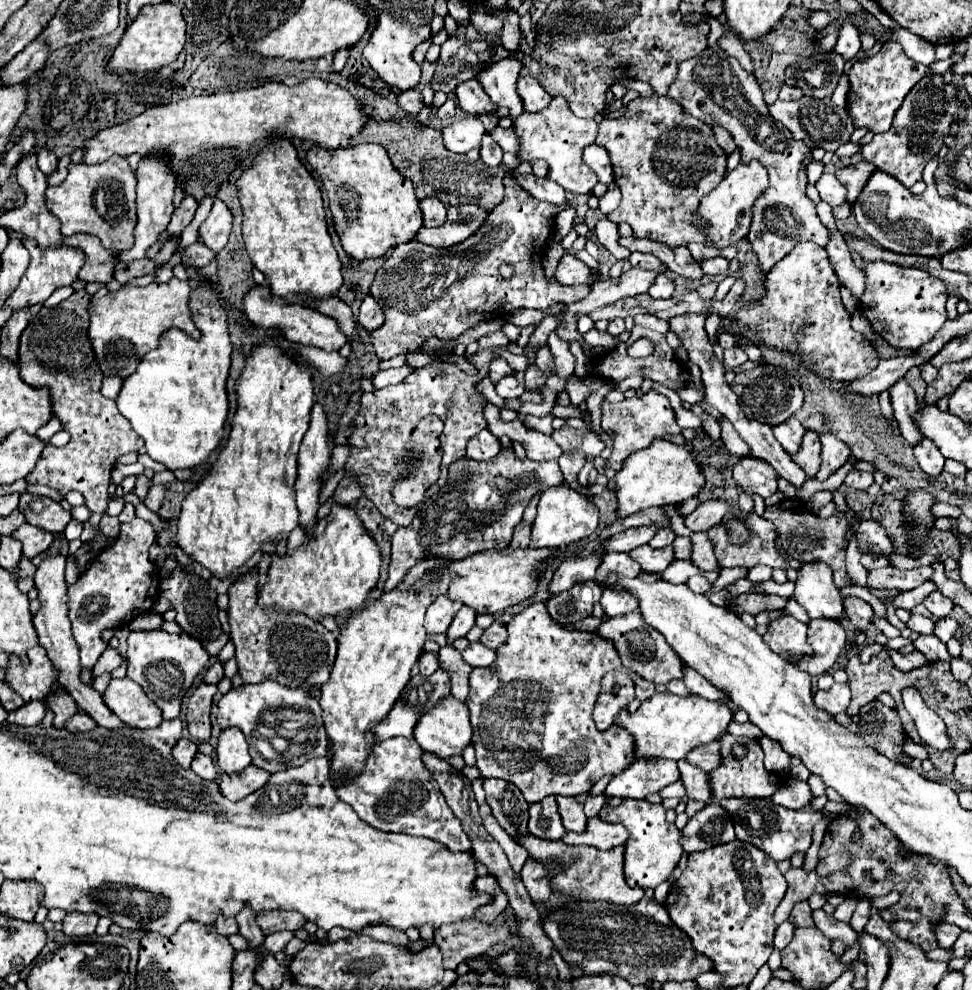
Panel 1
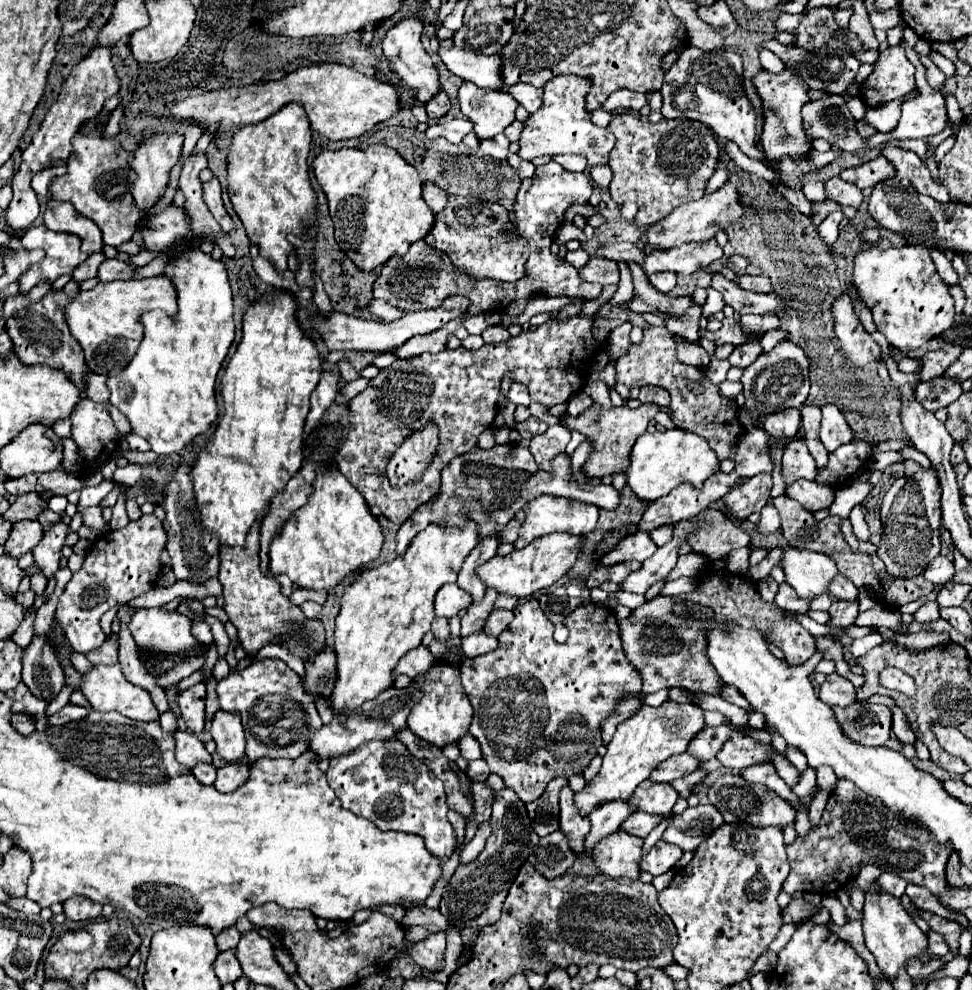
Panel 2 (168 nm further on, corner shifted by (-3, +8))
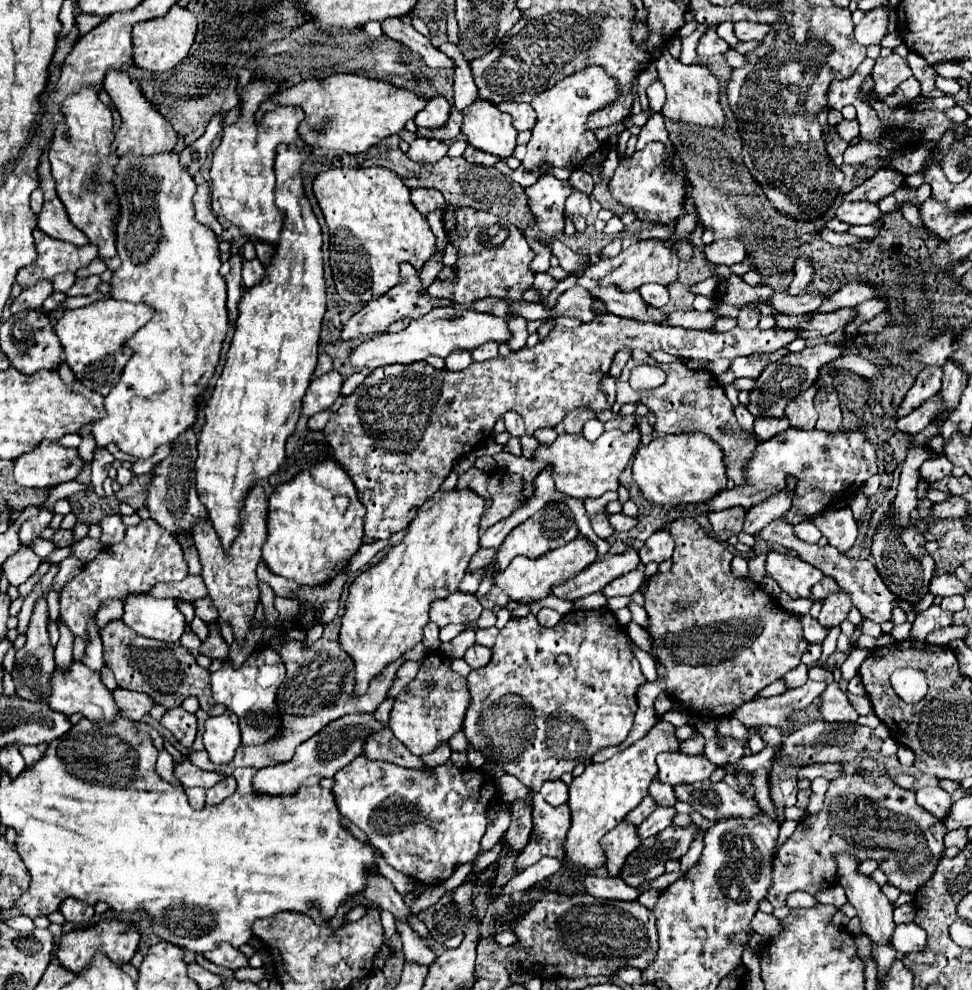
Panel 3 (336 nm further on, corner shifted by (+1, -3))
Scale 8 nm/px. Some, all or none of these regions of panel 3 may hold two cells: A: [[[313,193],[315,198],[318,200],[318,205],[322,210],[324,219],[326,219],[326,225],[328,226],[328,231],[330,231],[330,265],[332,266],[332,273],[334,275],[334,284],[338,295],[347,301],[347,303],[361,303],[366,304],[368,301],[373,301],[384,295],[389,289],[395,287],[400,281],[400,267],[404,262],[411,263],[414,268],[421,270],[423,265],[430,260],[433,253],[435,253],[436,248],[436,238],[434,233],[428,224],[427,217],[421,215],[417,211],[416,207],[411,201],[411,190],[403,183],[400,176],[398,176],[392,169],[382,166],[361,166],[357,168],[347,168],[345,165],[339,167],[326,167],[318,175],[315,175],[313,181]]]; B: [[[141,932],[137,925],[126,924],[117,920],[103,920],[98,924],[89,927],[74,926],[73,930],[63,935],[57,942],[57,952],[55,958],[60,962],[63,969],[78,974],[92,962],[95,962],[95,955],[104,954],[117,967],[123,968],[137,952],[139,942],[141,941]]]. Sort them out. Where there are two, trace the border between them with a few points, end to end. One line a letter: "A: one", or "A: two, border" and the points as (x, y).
A: one
B: one

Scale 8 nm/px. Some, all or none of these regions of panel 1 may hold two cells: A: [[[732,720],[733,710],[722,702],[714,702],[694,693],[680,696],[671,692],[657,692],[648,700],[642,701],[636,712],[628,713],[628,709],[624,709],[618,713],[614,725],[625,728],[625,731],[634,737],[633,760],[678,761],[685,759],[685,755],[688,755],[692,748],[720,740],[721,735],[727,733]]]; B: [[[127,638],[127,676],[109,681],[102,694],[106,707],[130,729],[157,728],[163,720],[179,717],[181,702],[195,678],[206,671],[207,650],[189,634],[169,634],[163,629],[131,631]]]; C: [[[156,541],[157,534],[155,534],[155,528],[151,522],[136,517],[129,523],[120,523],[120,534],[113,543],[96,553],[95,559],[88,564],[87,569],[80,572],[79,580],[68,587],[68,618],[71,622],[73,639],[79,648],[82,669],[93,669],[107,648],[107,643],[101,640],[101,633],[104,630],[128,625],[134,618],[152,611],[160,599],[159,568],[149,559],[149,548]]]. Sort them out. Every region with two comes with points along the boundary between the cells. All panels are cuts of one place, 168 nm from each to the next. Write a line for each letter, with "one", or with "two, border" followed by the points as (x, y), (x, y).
A: one
B: two, border (125, 677), (132, 679), (141, 688), (159, 708), (164, 719)
C: one

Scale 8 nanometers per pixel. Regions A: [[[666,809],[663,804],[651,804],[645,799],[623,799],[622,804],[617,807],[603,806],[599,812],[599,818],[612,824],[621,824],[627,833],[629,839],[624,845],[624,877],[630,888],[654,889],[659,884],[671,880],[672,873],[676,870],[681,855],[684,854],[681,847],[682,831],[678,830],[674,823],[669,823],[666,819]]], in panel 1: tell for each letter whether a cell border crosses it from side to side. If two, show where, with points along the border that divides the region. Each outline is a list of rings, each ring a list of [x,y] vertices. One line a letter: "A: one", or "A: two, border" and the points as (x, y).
A: one

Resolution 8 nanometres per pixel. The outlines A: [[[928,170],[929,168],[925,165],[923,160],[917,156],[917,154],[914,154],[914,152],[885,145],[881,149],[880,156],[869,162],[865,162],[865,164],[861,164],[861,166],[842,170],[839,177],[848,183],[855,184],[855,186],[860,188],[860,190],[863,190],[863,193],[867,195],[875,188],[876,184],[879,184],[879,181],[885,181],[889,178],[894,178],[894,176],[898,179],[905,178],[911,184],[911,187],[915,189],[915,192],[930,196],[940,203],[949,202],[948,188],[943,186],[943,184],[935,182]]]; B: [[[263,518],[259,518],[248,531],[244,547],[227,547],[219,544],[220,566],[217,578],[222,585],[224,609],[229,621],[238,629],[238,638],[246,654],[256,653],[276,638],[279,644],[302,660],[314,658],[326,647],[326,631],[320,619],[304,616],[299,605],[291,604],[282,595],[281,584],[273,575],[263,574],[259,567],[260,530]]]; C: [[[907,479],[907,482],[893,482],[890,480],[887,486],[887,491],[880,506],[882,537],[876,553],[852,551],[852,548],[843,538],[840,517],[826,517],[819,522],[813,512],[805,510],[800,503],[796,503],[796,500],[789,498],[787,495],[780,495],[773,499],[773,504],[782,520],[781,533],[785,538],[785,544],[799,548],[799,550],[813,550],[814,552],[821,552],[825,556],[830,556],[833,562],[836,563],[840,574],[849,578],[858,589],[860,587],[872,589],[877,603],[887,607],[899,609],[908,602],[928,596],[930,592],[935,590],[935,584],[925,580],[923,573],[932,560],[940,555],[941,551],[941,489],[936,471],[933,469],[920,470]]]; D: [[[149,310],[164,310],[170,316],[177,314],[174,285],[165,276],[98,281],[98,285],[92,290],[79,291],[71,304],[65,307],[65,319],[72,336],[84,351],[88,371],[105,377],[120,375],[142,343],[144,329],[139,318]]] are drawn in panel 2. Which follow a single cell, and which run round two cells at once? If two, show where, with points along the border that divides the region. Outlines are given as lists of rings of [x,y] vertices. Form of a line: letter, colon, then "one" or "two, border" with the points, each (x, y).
A: two, border (880, 155), (891, 163), (895, 169), (895, 175)
B: one
C: two, border (874, 554), (883, 563), (885, 570), (889, 574), (901, 578), (922, 575)
D: one

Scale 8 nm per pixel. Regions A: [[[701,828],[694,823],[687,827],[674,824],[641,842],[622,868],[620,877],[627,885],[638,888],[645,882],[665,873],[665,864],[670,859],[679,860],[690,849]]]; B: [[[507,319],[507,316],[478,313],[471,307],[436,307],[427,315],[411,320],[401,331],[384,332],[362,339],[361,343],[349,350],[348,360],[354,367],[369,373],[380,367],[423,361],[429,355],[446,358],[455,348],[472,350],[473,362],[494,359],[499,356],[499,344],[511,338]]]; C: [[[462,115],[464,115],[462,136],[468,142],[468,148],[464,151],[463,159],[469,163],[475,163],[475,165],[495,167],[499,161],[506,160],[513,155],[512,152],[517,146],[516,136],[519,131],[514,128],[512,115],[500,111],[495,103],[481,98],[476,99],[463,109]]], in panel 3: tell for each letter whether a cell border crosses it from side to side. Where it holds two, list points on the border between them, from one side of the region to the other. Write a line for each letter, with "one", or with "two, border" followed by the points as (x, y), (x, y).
A: one
B: two, border (499, 343), (495, 340), (488, 340), (472, 350)
C: two, border (468, 144), (485, 152), (499, 155), (503, 159)

